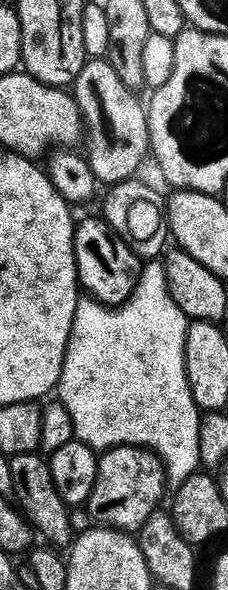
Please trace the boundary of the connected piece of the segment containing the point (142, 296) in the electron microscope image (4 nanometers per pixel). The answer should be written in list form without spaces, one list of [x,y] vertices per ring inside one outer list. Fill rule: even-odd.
[[[152,261],[141,270],[140,284],[126,303],[105,305],[91,297],[81,298],[68,342],[68,356],[60,374],[58,396],[72,418],[75,438],[97,453],[113,447],[143,447],[164,461],[169,480],[179,485],[201,470],[201,408],[192,396],[186,369],[186,337],[190,321],[178,309],[168,288],[164,264]]]

